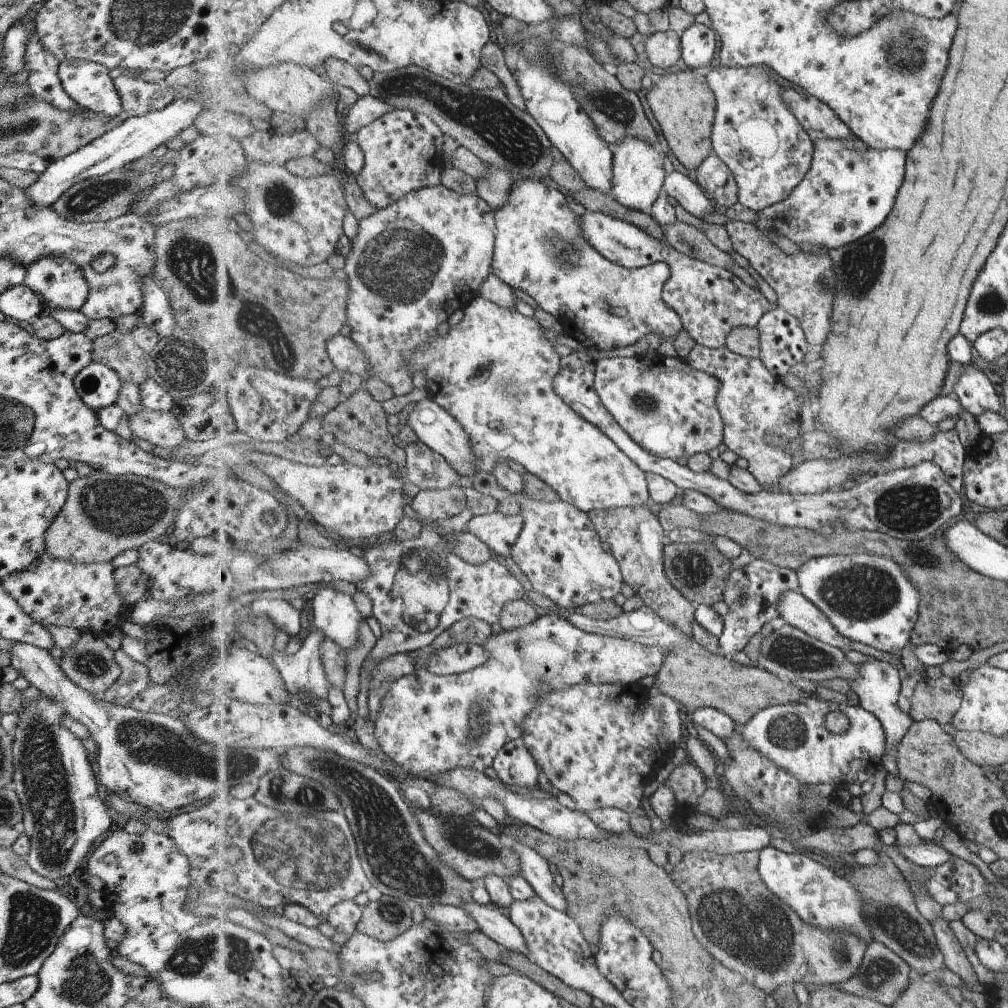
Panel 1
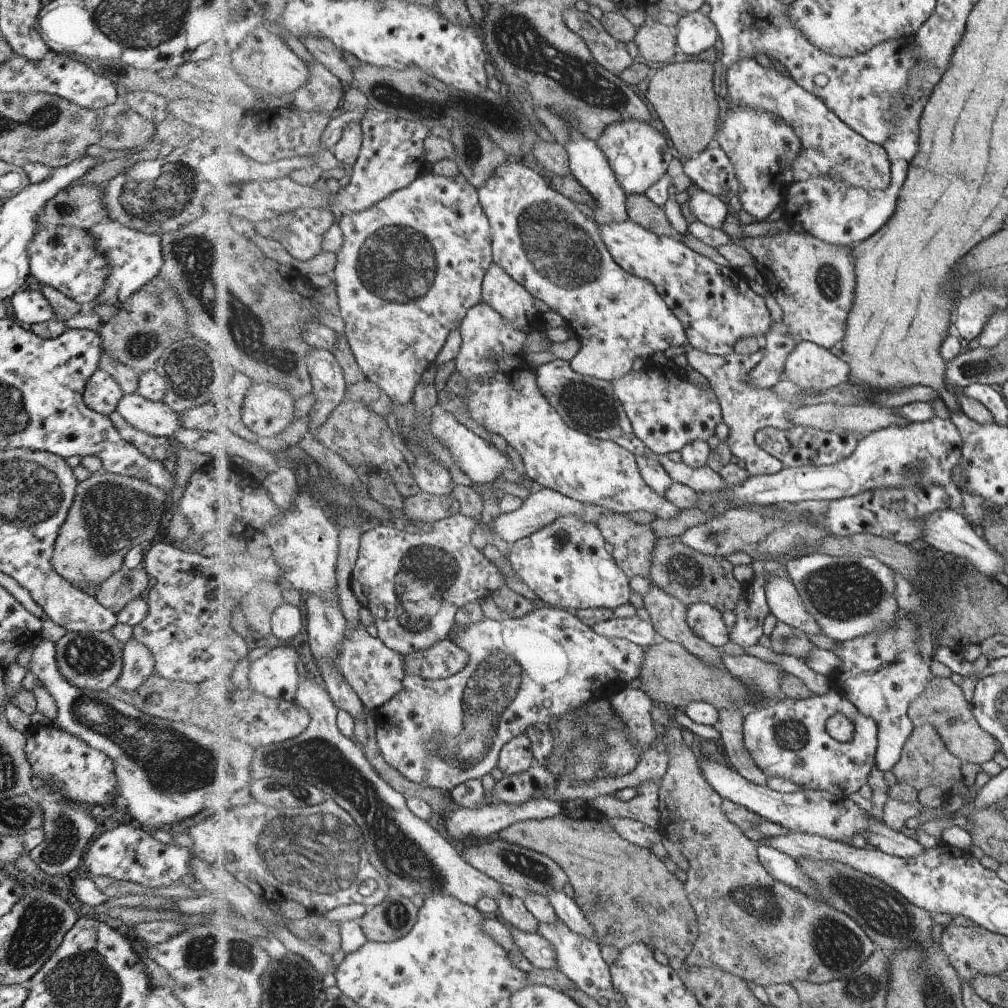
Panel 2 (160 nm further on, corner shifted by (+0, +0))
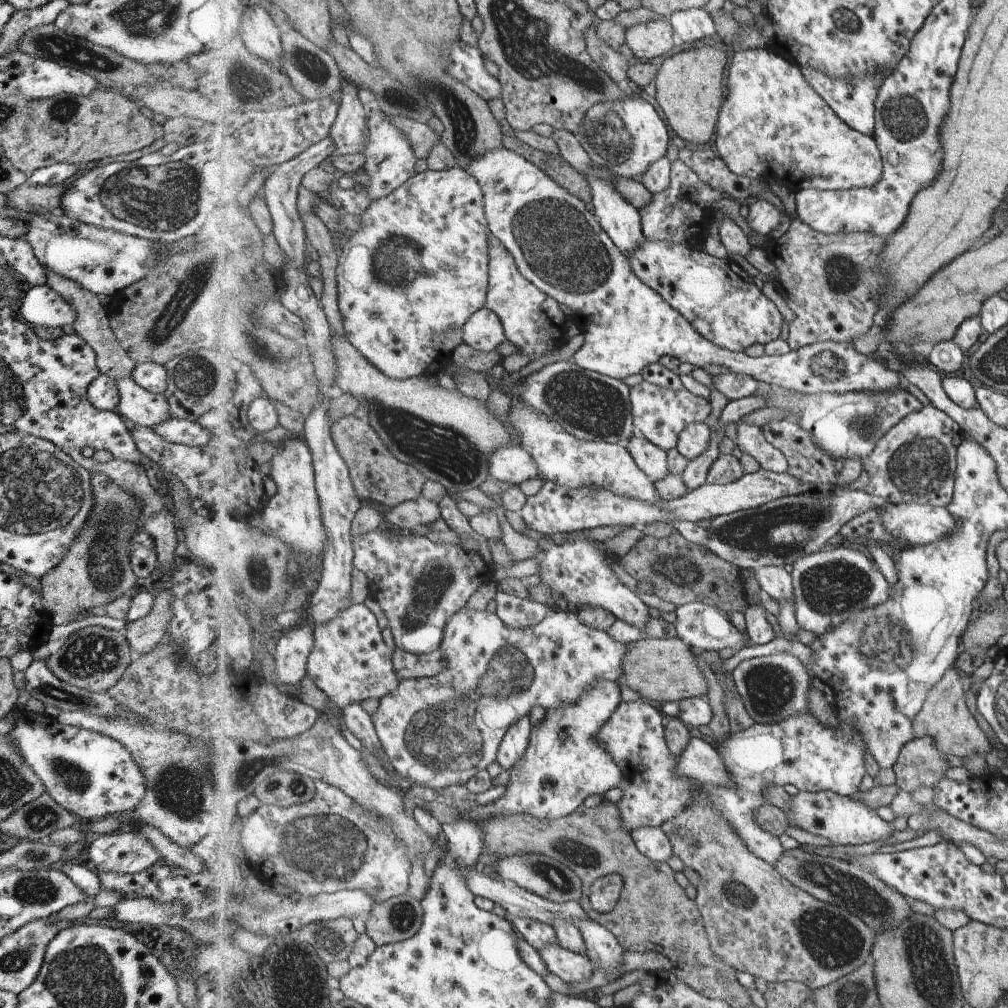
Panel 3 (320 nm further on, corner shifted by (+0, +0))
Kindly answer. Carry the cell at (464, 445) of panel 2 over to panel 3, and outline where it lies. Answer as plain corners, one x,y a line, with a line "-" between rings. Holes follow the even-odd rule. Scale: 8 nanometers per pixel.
521,444
502,447
494,453
490,461
490,476
498,480
505,480
513,485
521,484
521,482
525,482
529,478
538,478
545,482
536,458

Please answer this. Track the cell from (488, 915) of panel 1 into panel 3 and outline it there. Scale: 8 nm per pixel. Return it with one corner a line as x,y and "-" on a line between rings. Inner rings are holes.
560,943
538,951
550,972
567,983
589,980
596,968
588,954
573,952

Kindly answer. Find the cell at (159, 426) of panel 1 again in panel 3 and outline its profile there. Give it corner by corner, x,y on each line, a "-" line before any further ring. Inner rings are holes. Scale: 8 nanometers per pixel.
130,375
117,379
115,384
118,390
115,411
128,424
152,428
170,416
162,393
152,393
141,388

